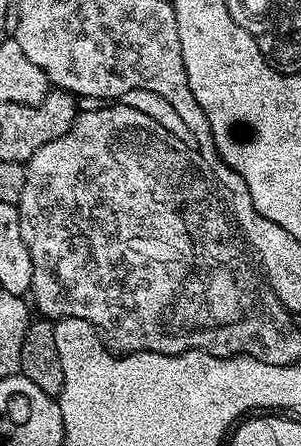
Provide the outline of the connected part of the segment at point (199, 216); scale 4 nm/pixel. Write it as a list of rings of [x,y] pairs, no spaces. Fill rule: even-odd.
[[[105,103],[100,107],[93,108],[97,109],[89,109],[86,113],[85,110],[78,112],[77,117],[73,121],[71,131],[67,131],[67,135],[59,135],[59,139],[51,139],[51,143],[43,143],[43,147],[39,147],[39,151],[35,151],[35,155],[31,155],[31,159],[24,162],[27,181],[23,183],[23,199],[16,206],[19,211],[19,227],[23,235],[23,243],[27,243],[27,251],[31,255],[31,267],[33,268],[31,301],[33,297],[34,302],[32,301],[32,304],[35,306],[35,309],[35,304],[37,304],[37,309],[41,312],[38,314],[45,319],[60,319],[62,317],[83,319],[87,323],[91,323],[93,328],[101,334],[110,350],[116,351],[121,355],[127,353],[175,355],[178,351],[198,349],[199,351],[209,352],[211,355],[215,353],[246,352],[251,355],[251,359],[260,359],[261,353],[265,353],[265,349],[261,349],[261,345],[265,345],[265,341],[269,341],[269,333],[261,333],[261,317],[281,317],[281,311],[285,306],[273,294],[273,290],[269,288],[264,276],[256,268],[252,273],[249,273],[250,269],[255,267],[254,262],[247,252],[247,246],[233,218],[229,216],[228,208],[223,200],[223,194],[217,182],[213,180],[213,175],[209,172],[209,168],[206,167],[201,154],[197,152],[193,145],[188,145],[179,139],[175,139],[175,135],[171,135],[166,129],[159,127],[159,123],[155,123],[155,119],[150,119],[148,115],[142,115],[141,112],[135,111],[135,107],[127,107],[120,103]],[[233,337],[241,337],[241,345],[233,345]]]

